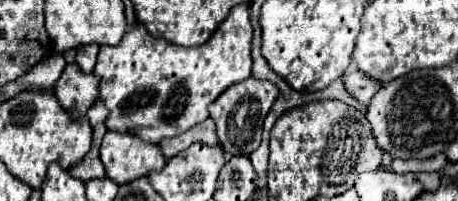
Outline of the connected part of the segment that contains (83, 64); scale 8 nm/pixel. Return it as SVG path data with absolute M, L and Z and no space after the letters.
M88 44L88 48L76 48L76 64L84 74L90 74L96 64L98 48L94 44Z

